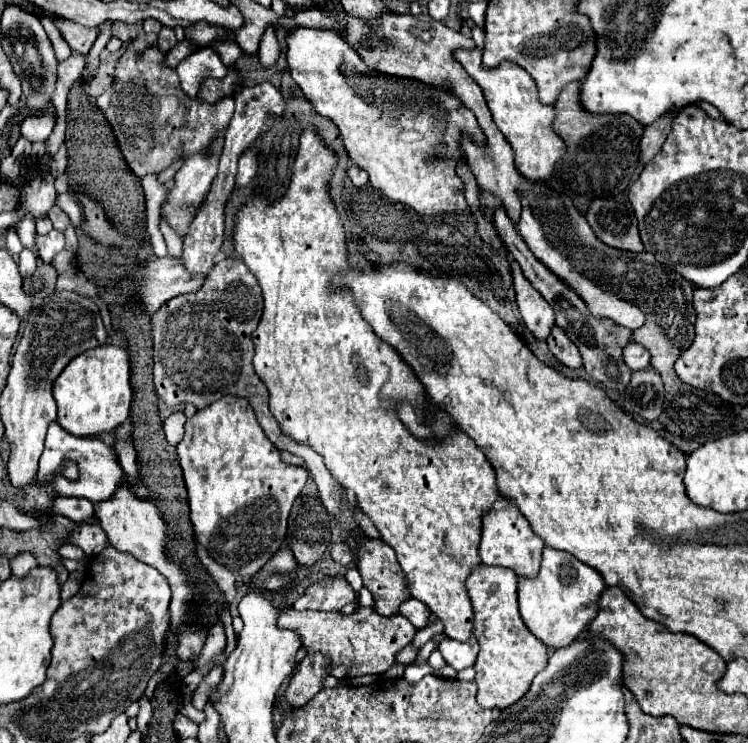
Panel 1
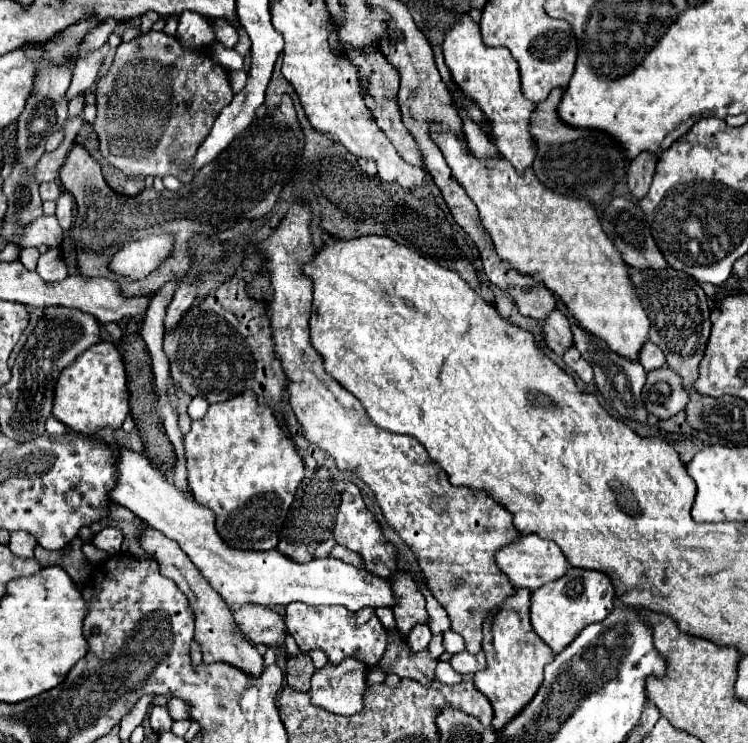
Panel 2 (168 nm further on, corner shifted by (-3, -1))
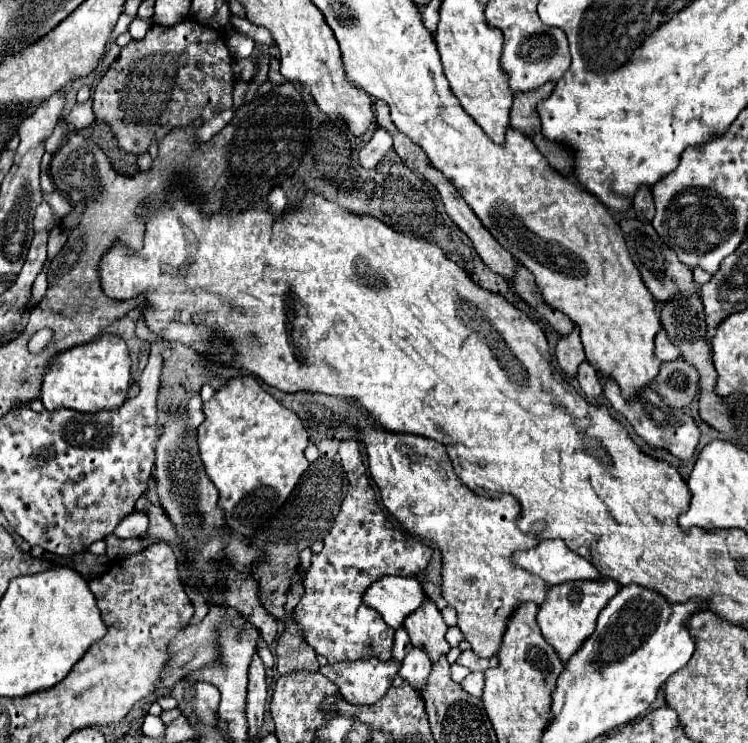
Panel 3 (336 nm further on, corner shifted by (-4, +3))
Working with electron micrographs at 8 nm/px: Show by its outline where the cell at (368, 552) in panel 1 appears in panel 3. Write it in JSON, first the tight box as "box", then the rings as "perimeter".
{"box":[404,601,450,663],"perimeter":[[[432,601],[426,603],[422,611],[410,615],[410,619],[406,619],[404,629],[408,631],[412,645],[424,649],[432,663],[436,663],[440,655],[446,655],[450,651],[450,645],[444,639],[448,625],[444,623],[440,611]]]}

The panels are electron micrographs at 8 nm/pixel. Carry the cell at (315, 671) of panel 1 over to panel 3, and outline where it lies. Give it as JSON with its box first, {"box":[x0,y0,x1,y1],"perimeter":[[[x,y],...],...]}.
{"box":[320,659,400,705],"perimeter":[[[366,659],[354,663],[336,663],[320,667],[320,673],[326,675],[332,683],[338,685],[344,699],[352,705],[374,705],[380,701],[392,685],[392,679],[400,671],[398,661],[380,661]]]}

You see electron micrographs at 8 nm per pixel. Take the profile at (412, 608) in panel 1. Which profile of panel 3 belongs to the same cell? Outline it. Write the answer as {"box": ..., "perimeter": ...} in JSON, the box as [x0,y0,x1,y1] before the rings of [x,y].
{"box":[400,647,432,695],"perimeter":[[[416,647],[404,657],[402,661],[402,669],[400,669],[400,677],[414,689],[418,691],[418,695],[422,695],[422,687],[426,683],[426,677],[432,671],[432,663],[430,659],[426,659],[424,651],[418,651]]]}

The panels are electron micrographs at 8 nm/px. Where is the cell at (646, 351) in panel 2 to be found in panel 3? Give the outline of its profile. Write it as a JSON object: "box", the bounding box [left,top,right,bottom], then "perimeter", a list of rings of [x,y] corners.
{"box":[656,329,680,361],"perimeter":[[[664,329],[656,335],[656,357],[660,361],[674,361],[680,357],[680,349],[670,341],[670,337]]]}

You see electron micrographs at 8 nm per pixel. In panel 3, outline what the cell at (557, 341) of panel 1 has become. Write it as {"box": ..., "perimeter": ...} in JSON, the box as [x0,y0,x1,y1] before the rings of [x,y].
{"box":[576,361,602,399],"perimeter":[[[588,361],[582,363],[582,367],[578,369],[578,377],[576,377],[576,379],[578,379],[582,391],[584,391],[588,397],[594,397],[594,399],[602,397],[602,381],[600,381],[598,373],[594,371],[594,367],[592,367]]]}

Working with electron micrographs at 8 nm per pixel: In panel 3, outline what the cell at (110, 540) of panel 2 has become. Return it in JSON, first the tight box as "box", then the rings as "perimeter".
{"box":[114,511,148,539],"perimeter":[[[134,511],[116,527],[114,535],[118,535],[120,539],[128,539],[128,537],[140,537],[146,531],[148,531],[148,515],[142,511]]]}

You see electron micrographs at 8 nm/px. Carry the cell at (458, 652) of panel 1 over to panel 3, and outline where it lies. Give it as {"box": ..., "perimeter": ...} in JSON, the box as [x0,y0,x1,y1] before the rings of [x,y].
{"box":[458,649,498,671],"perimeter":[[[468,649],[468,651],[462,651],[462,655],[458,657],[458,663],[464,665],[464,667],[468,667],[470,671],[486,671],[490,667],[496,667],[498,665],[498,659],[496,657],[482,659],[472,649]]]}

